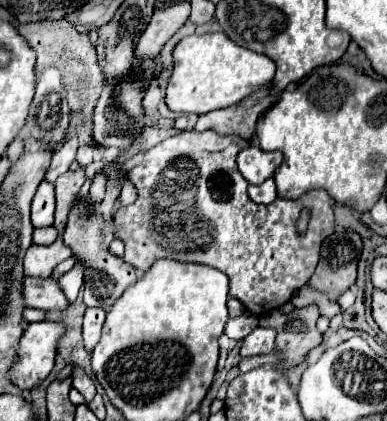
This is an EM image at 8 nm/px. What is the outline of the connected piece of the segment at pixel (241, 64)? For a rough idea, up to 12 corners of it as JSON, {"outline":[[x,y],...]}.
{"outline":[[224,31],[174,49],[166,105],[204,115],[274,79]]}

